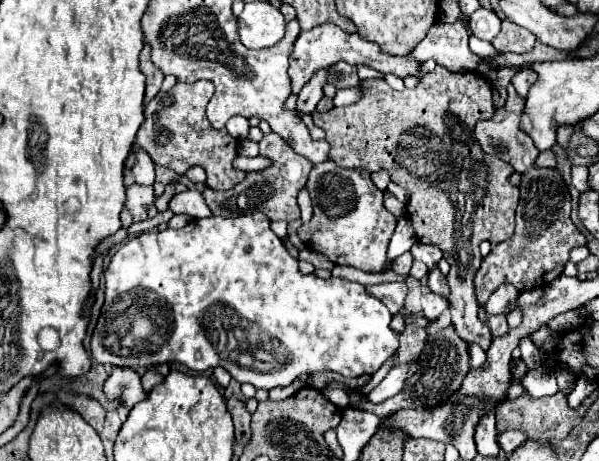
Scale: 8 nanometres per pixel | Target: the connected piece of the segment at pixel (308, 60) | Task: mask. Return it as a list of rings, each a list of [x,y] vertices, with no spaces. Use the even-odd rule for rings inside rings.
[[[327,23],[327,25],[317,25],[311,31],[301,31],[299,39],[295,41],[295,49],[291,55],[291,67],[289,67],[289,77],[291,77],[291,93],[299,93],[301,87],[311,79],[311,73],[317,73],[319,69],[345,61],[351,65],[369,65],[381,73],[393,73],[401,79],[417,75],[421,69],[421,63],[417,59],[413,59],[411,55],[391,55],[391,53],[383,53],[383,49],[379,49],[379,45],[375,45],[373,41],[367,41],[363,37],[359,37],[359,33],[345,33],[343,29]]]

